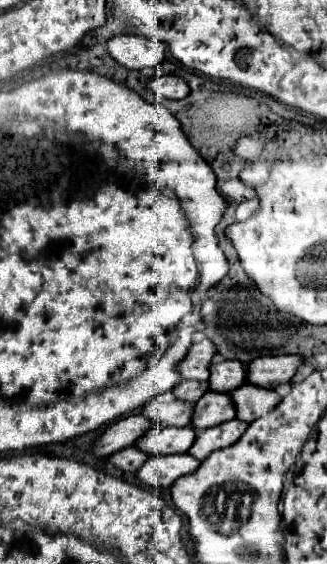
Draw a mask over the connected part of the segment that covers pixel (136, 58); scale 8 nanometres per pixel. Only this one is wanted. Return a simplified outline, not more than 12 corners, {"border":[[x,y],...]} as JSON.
{"border":[[115,36],[109,54],[127,70],[157,66],[165,56],[161,40]]}

